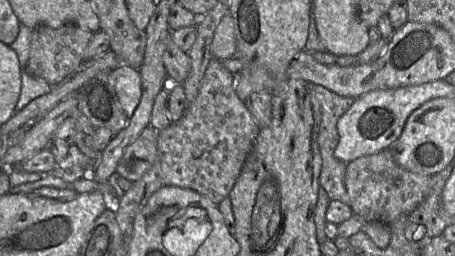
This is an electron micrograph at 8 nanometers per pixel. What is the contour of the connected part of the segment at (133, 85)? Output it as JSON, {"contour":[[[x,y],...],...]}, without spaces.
{"contour":[[[120,64],[110,74],[118,100],[129,119],[139,105],[142,95],[139,70],[126,64]]]}

